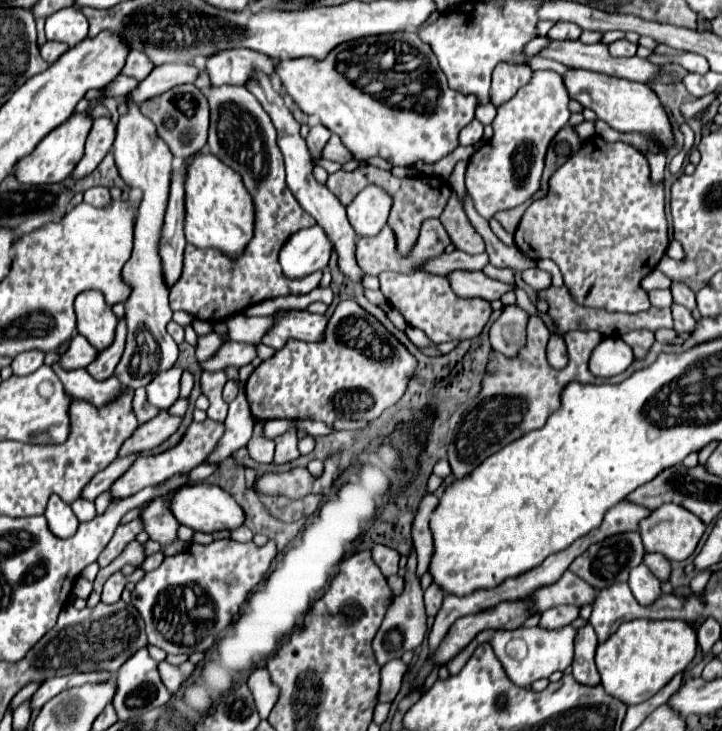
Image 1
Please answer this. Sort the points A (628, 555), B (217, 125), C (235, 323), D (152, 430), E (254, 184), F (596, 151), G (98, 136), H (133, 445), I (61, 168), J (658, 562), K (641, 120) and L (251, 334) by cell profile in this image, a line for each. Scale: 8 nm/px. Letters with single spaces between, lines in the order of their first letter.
A
B E
C L
D H
F
G
I
J
K

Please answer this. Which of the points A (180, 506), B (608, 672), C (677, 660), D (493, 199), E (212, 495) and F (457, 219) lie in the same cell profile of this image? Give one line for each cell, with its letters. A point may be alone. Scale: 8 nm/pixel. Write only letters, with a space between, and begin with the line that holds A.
A E
B C
D
F

